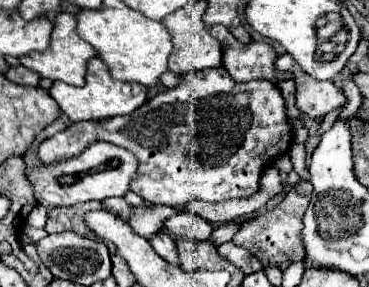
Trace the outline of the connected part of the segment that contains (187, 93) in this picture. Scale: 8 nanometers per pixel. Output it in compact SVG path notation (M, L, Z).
M209 68L203 72L185 74L177 88L159 92L129 116L117 116L113 120L101 122L77 122L53 138L43 140L37 148L37 160L45 164L71 160L95 140L105 140L127 148L141 160L141 168L131 184L131 190L145 202L183 206L191 200L221 202L231 198L251 198L255 192L259 192L259 182L265 168L289 152L293 144L293 128L289 126L289 118L285 114L281 90L273 82L251 80L241 84L235 82L229 72L225 72L225 68Z

